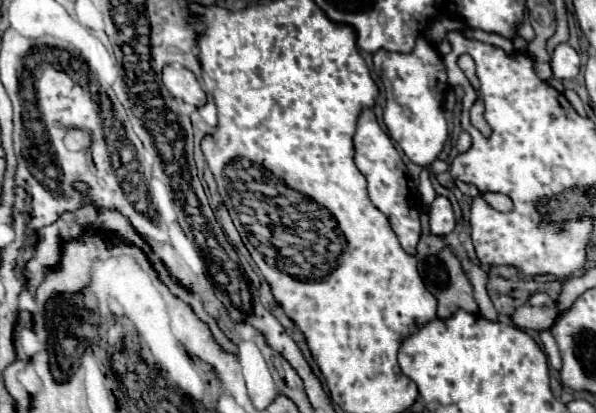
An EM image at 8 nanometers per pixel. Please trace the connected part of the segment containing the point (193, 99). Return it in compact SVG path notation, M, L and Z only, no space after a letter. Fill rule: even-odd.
M167 65L163 69L163 85L167 87L167 91L173 97L183 99L189 105L195 105L195 107L205 105L205 93L203 93L197 77L185 67Z

